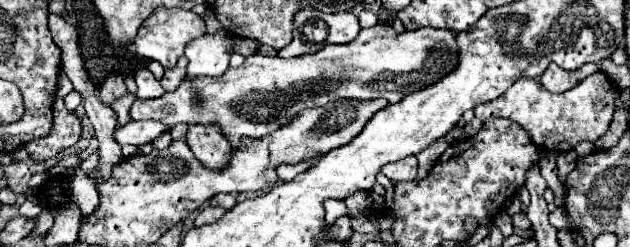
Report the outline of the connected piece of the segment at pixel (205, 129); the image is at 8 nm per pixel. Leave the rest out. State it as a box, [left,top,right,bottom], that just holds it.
[186,125,232,169]

